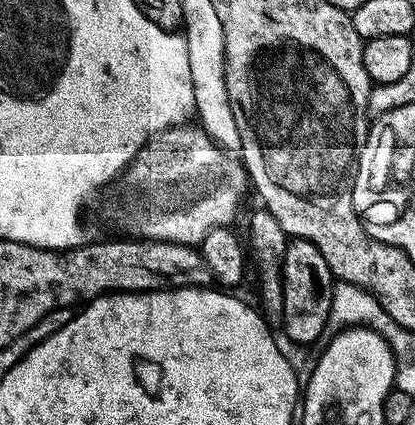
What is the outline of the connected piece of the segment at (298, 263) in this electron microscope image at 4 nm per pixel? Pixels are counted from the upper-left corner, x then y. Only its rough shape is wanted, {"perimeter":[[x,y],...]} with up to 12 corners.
{"perimeter":[[288,240],[283,319],[291,341],[328,332],[336,280],[313,243]]}

